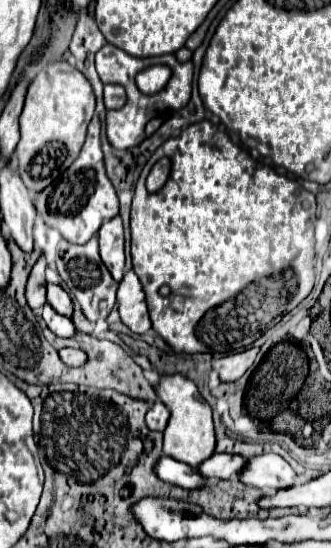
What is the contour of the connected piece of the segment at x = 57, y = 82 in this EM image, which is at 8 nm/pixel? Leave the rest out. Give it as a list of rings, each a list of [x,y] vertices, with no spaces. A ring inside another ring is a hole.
[[[66,60],[50,62],[28,86],[20,114],[20,142],[16,146],[18,172],[28,190],[40,192],[54,182],[80,154],[86,130],[96,112],[96,96],[88,78]]]

